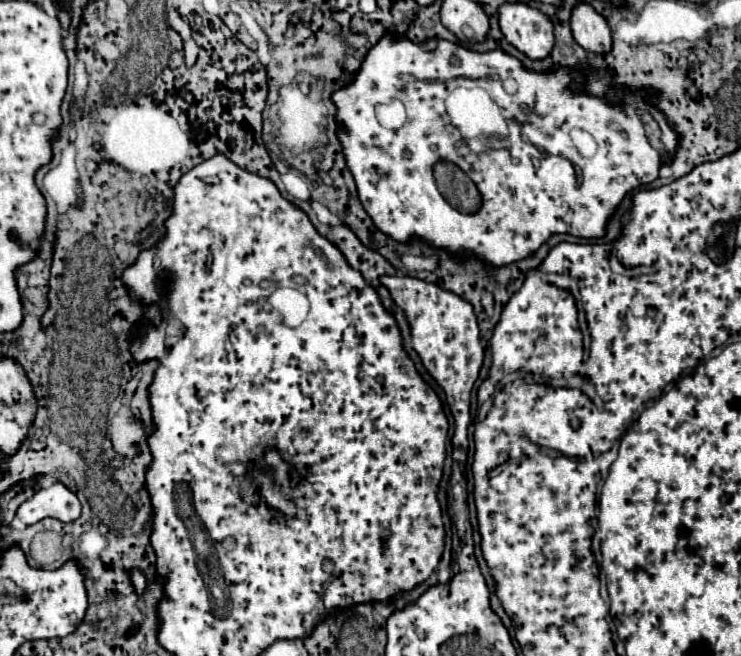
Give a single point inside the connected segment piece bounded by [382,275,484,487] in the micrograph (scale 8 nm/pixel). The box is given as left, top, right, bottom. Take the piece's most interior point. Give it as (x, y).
(444, 331)

